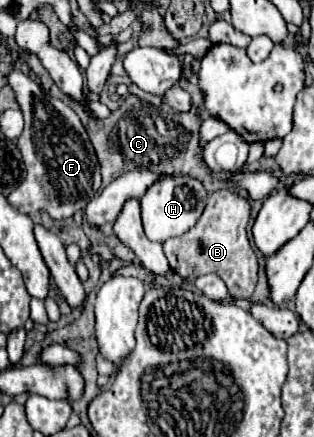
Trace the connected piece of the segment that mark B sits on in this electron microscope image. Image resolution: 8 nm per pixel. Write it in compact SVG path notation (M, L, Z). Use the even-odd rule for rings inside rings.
M218 189L208 195L206 209L198 223L180 237L164 241L164 253L172 271L194 283L196 277L216 273L228 287L230 297L248 299L258 283L258 259L246 237L250 219L250 201L232 189ZM194 267L194 269L190 269Z

